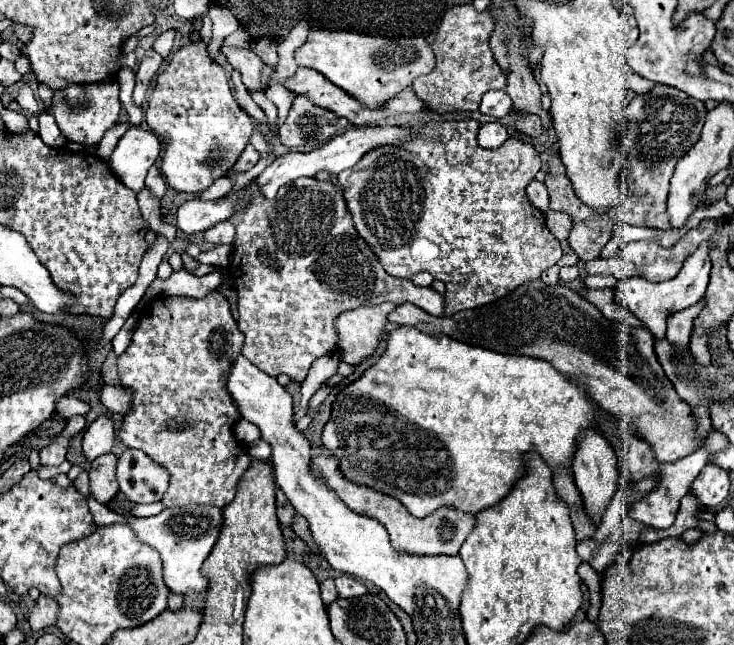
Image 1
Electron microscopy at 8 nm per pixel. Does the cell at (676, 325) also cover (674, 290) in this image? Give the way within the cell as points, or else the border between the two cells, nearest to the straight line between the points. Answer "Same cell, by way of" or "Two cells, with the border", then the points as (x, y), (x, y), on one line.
Two cells, with the border (665, 338), (668, 317), (675, 315), (677, 312), (682, 312), (685, 308), (691, 307), (704, 297)

